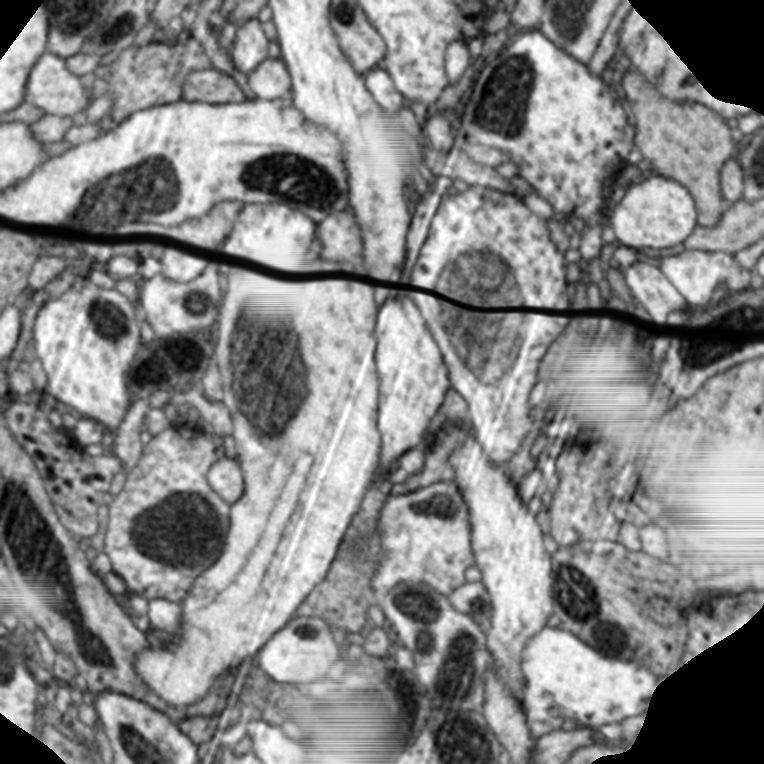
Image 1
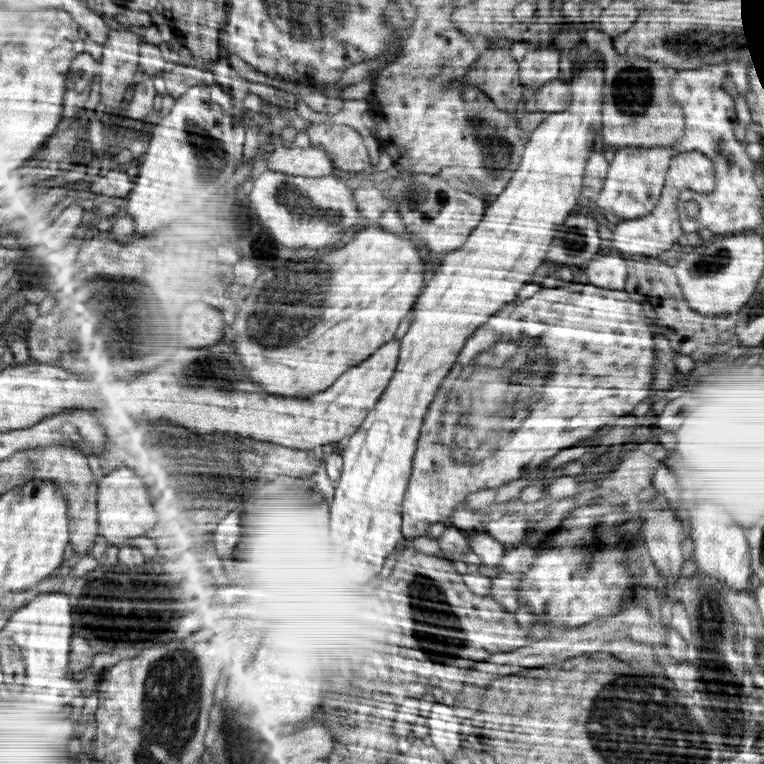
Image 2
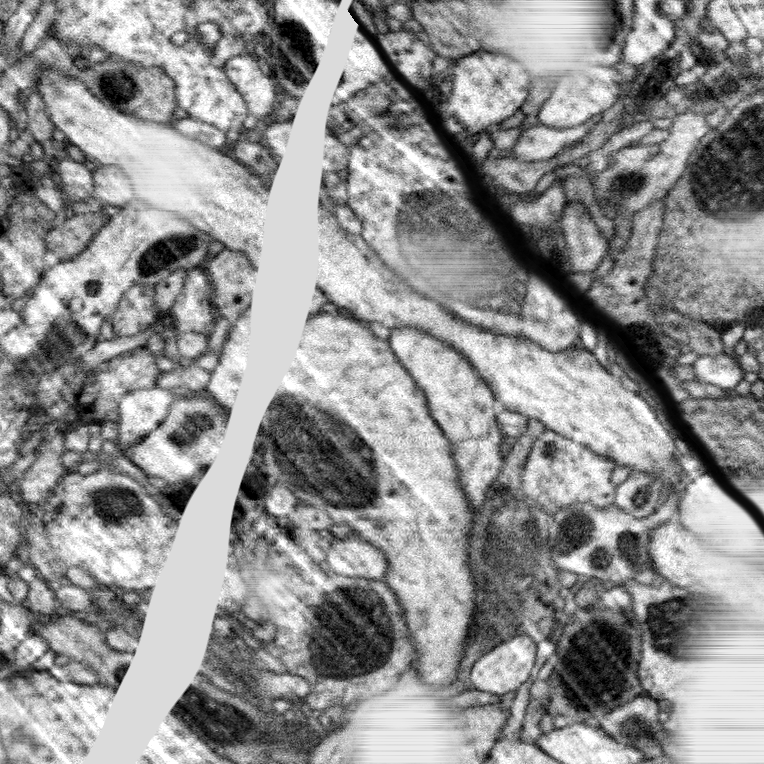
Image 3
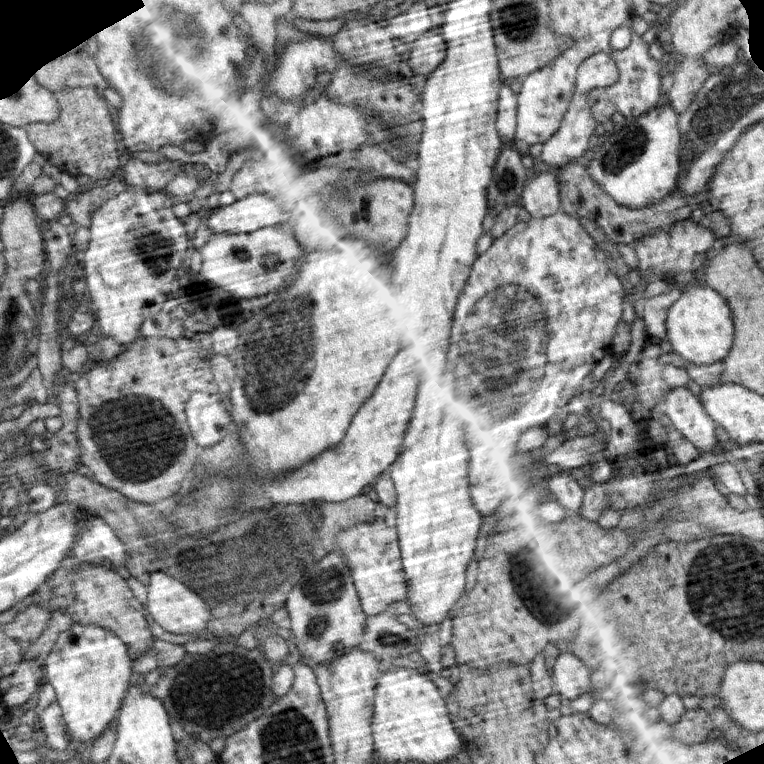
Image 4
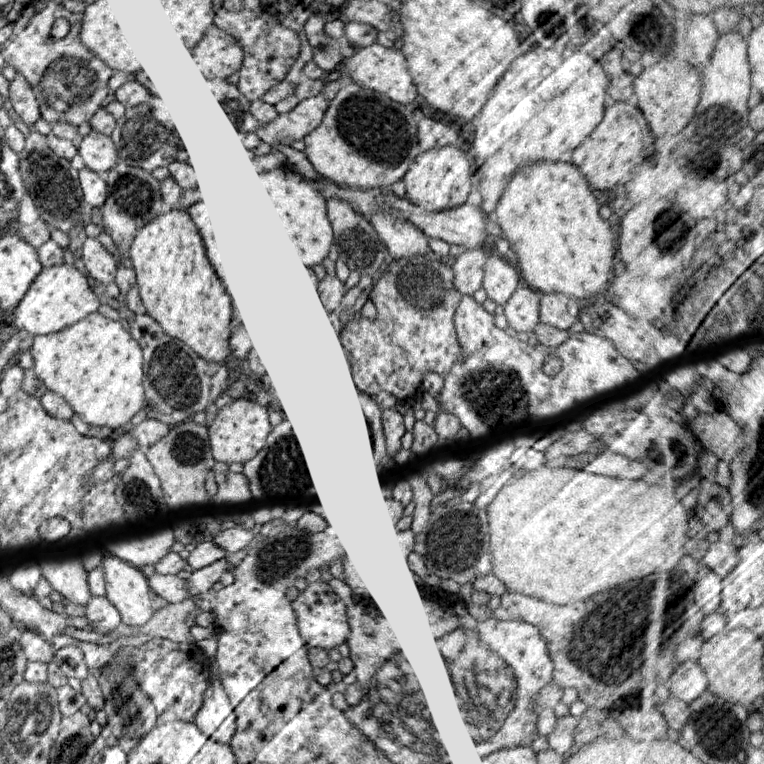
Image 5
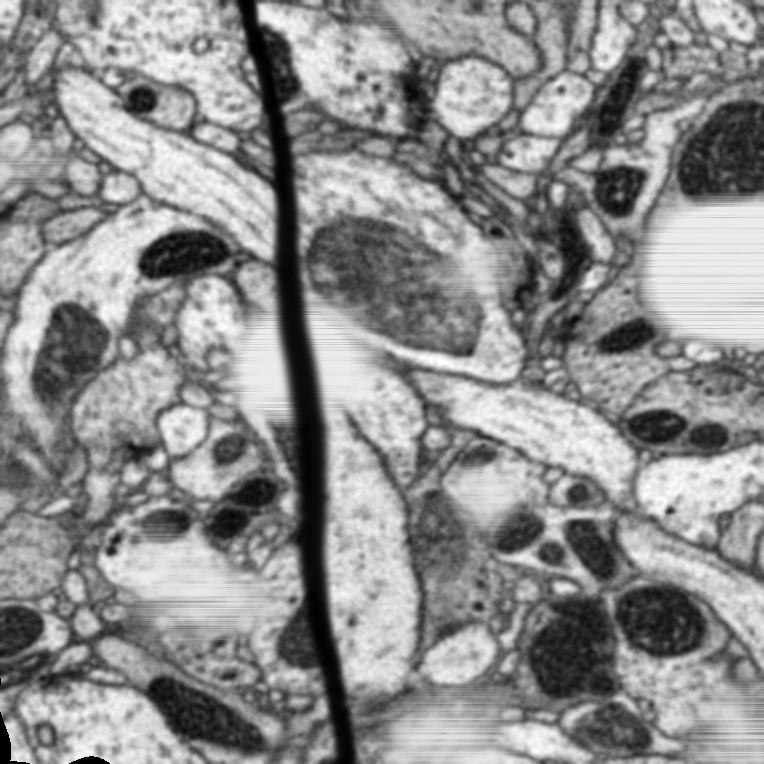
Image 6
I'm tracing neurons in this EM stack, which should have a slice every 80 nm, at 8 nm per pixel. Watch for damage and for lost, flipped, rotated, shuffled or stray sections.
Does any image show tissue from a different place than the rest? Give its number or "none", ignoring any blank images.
5

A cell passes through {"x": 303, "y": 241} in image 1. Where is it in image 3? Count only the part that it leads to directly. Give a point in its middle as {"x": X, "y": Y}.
{"x": 193, "y": 312}

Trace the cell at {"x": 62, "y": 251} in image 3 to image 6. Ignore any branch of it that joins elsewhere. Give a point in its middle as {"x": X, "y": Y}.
{"x": 73, "y": 224}

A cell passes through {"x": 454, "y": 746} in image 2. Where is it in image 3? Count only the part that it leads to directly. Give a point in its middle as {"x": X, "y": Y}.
{"x": 720, "y": 369}

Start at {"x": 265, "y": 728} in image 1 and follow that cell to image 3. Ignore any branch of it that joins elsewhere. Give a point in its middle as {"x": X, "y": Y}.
{"x": 587, "y": 749}

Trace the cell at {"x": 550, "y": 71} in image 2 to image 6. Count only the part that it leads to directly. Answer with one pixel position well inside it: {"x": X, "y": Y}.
{"x": 83, "y": 176}

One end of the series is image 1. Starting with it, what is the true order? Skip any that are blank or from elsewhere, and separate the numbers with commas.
1, 6, 3, 4, 2

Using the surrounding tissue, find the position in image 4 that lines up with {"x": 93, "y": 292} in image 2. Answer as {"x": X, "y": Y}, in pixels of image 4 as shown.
{"x": 108, "y": 421}

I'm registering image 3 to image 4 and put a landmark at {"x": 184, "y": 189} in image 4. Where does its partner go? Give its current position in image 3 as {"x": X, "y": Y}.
{"x": 75, "y": 458}

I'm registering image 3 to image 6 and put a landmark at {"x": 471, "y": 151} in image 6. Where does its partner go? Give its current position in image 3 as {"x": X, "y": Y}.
{"x": 477, "y": 146}

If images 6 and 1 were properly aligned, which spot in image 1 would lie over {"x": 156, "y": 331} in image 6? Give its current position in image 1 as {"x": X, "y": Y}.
{"x": 220, "y": 224}

